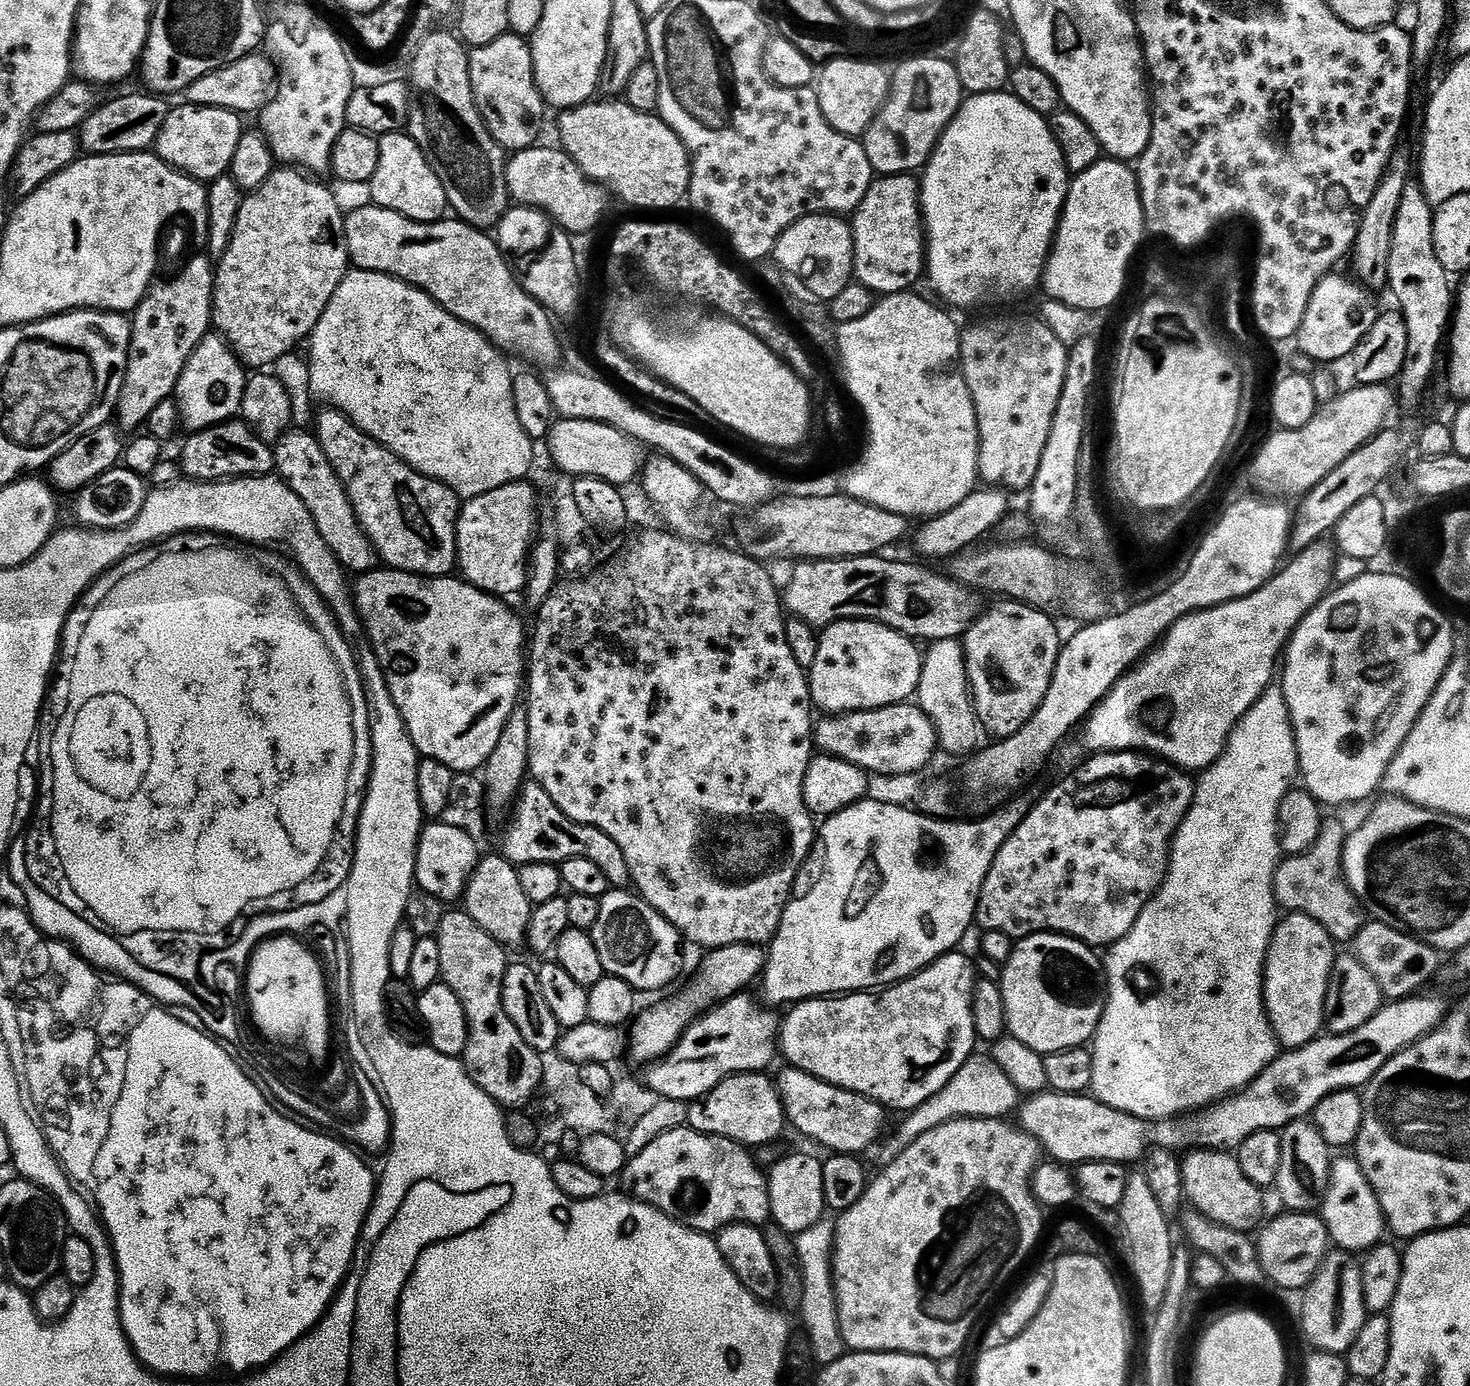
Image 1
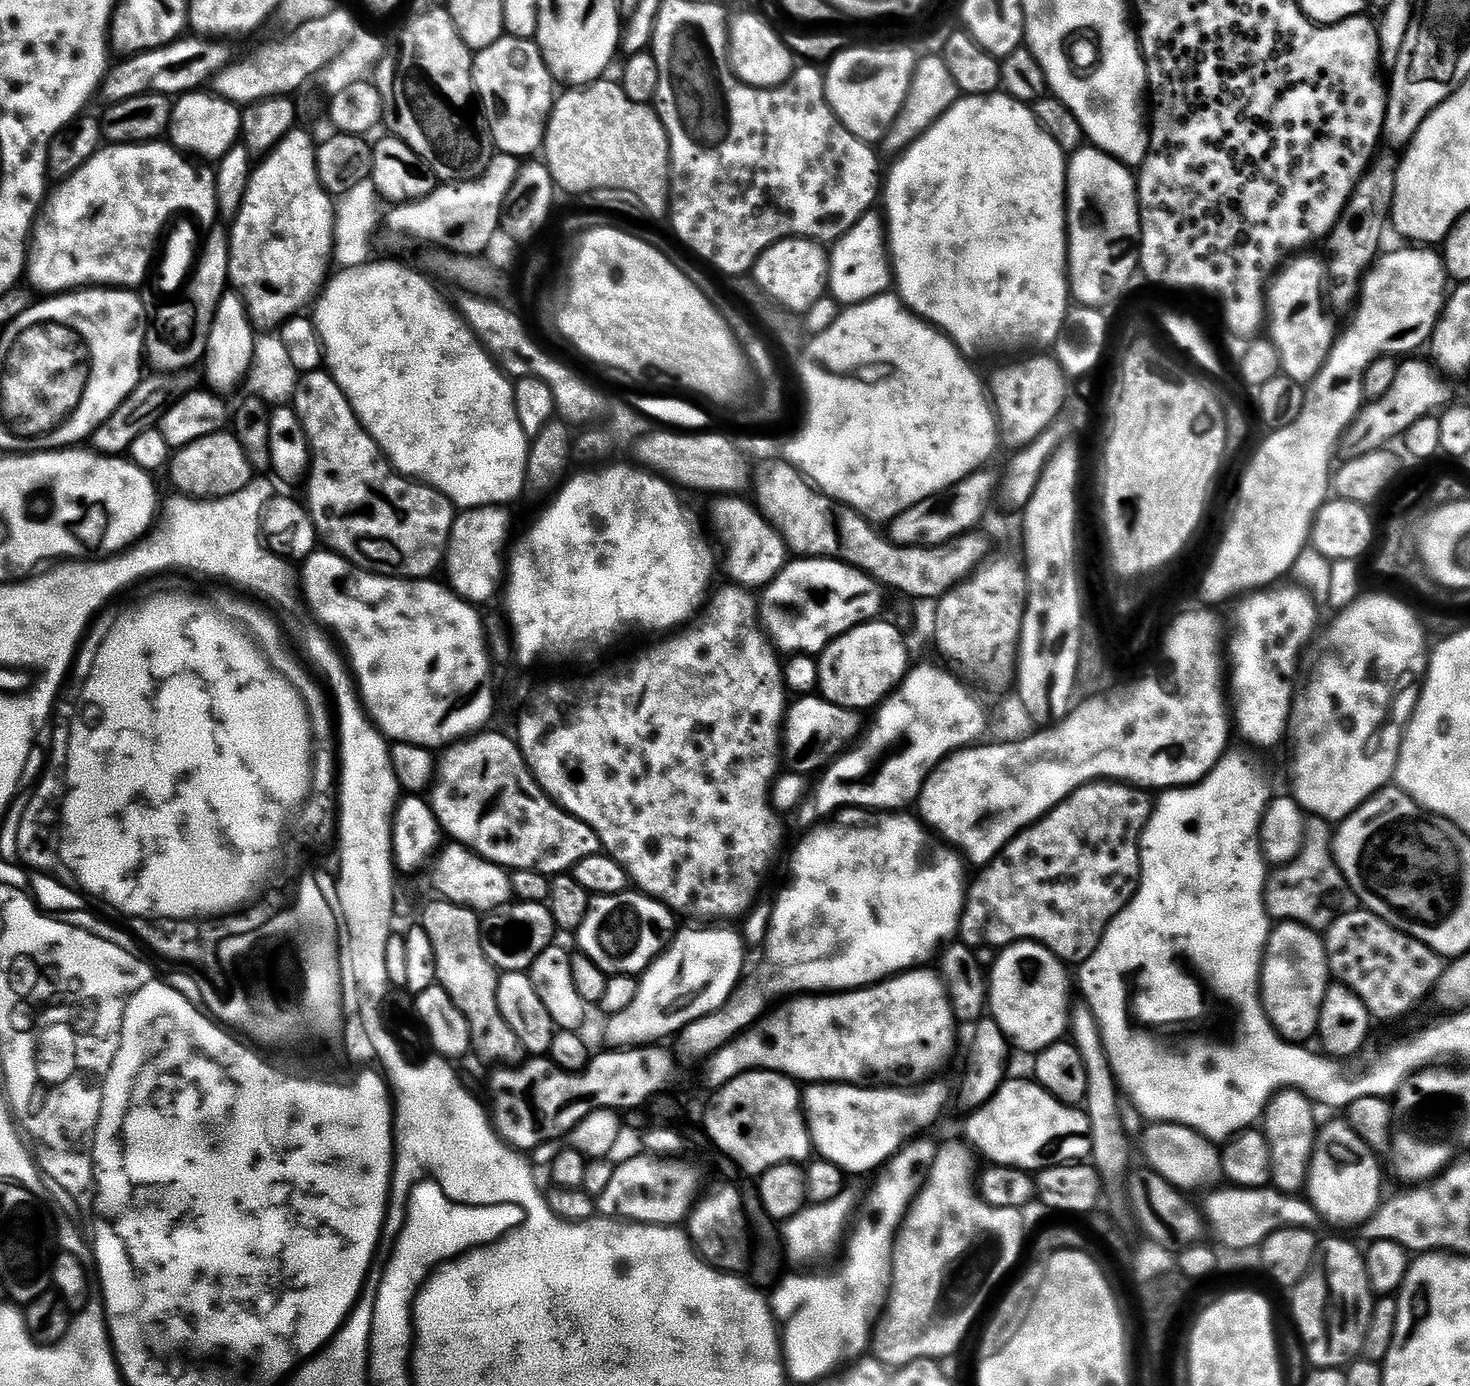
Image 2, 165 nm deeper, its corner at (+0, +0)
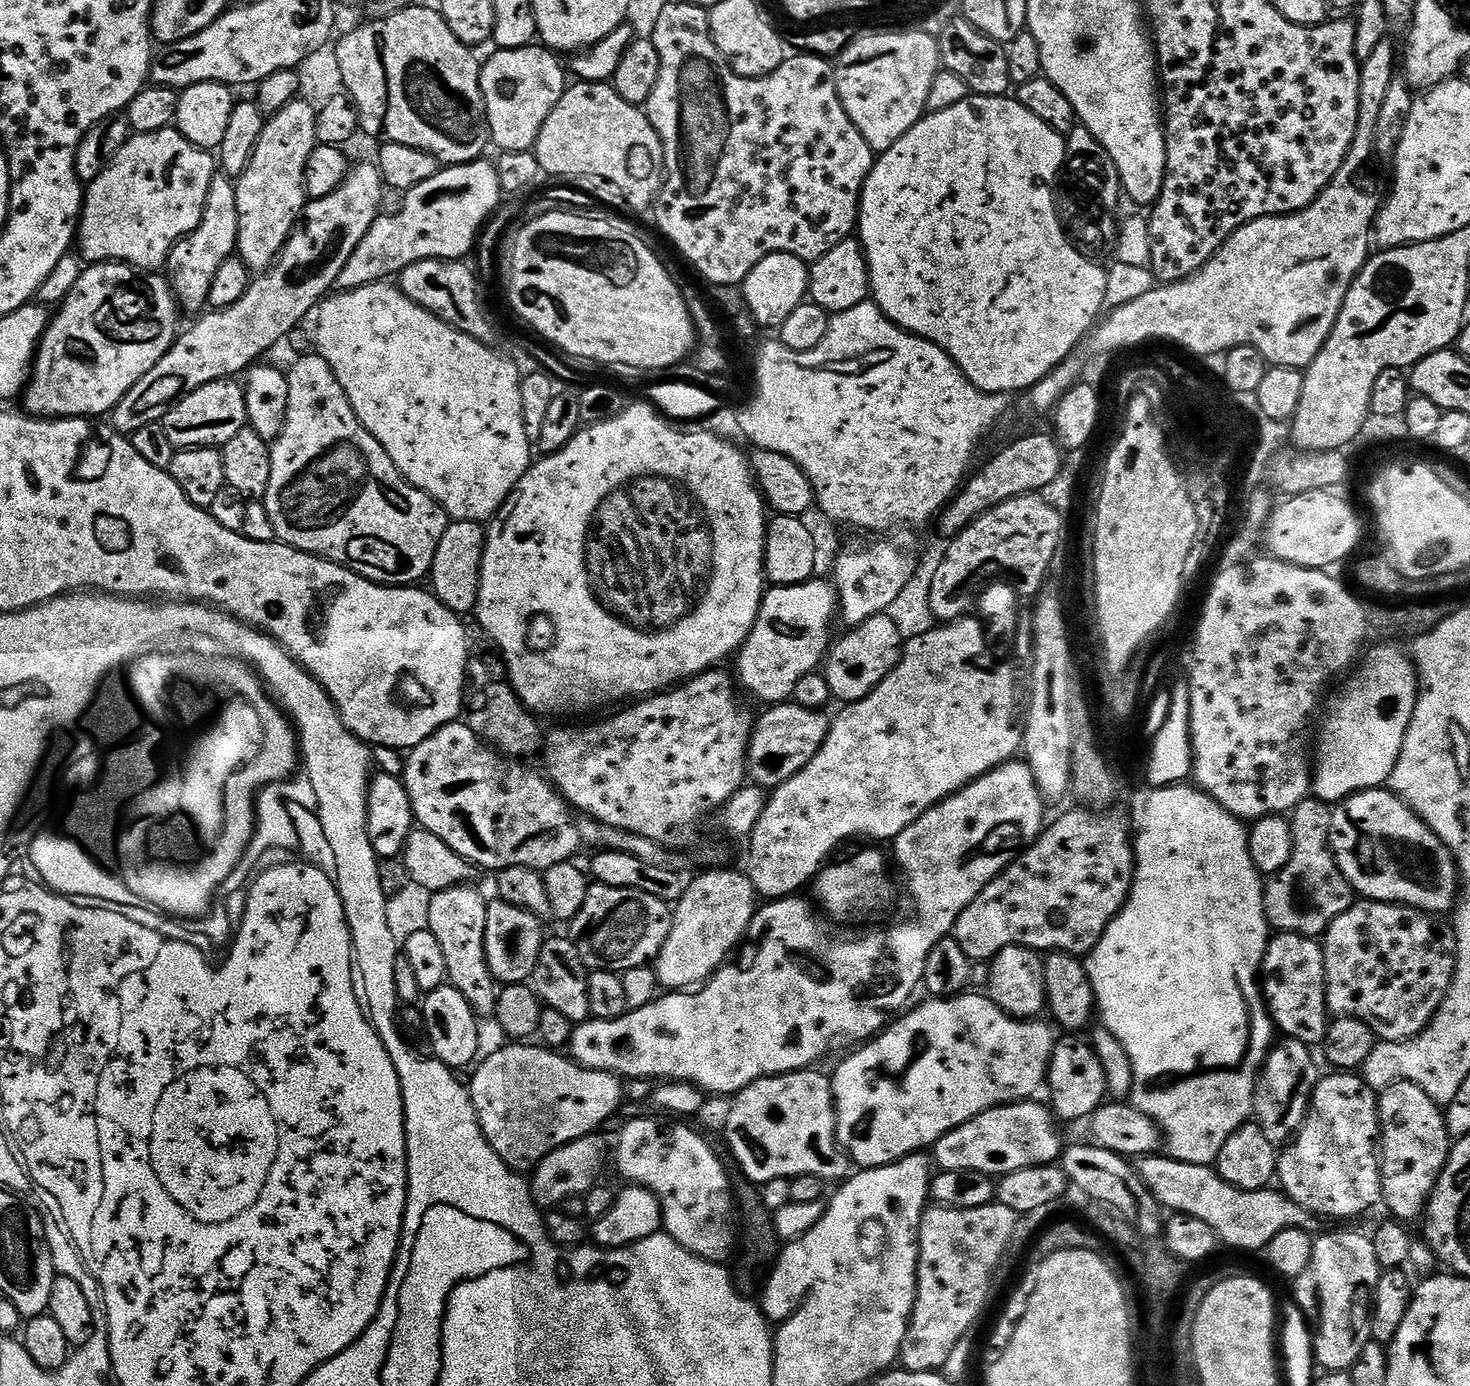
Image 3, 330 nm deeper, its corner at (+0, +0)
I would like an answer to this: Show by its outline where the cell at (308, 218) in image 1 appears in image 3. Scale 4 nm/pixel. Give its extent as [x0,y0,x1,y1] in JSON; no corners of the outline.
[235,98,318,274]

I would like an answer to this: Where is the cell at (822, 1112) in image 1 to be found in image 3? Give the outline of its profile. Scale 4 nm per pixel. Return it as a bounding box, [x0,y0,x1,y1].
[830,994,1057,1168]

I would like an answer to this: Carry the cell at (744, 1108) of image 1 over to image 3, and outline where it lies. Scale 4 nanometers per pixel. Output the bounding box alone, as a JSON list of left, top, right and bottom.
[722,1070,849,1186]

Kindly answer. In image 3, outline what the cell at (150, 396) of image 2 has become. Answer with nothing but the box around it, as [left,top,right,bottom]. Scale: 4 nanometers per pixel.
[110,163,386,434]

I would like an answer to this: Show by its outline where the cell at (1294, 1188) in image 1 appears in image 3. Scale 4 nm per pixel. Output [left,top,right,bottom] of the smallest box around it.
[1252,1039,1322,1146]

